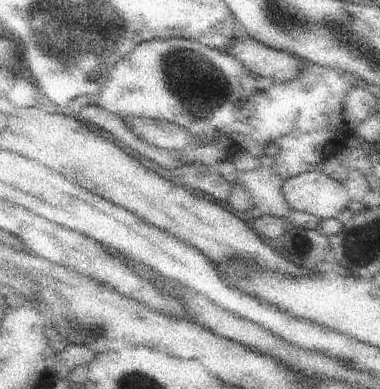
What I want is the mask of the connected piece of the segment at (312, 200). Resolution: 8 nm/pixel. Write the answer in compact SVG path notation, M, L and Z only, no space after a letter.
M319 170L284 179L282 191L292 209L311 213L321 220L337 218L353 206L345 185Z

